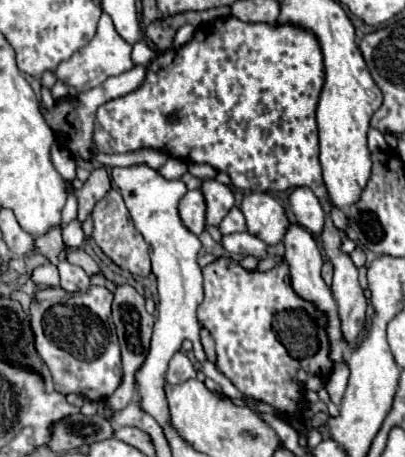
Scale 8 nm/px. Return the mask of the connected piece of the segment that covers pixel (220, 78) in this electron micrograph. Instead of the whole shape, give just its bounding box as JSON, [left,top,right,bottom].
[95,16,367,346]

